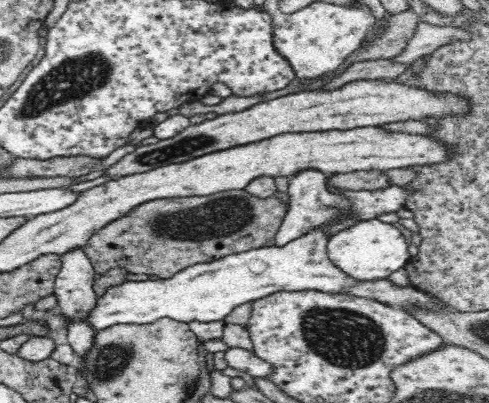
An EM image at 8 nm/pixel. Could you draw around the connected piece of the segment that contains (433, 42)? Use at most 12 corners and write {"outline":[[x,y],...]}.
{"outline":[[419,22],[408,47],[393,62],[412,64],[442,46],[470,40],[454,26]]}

